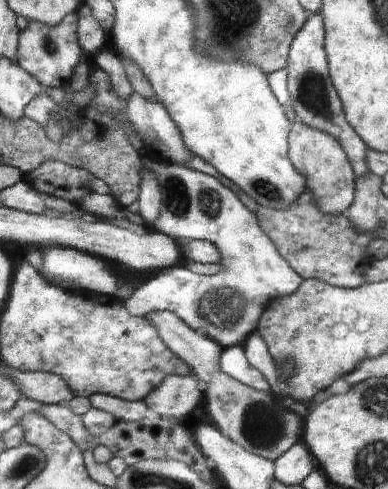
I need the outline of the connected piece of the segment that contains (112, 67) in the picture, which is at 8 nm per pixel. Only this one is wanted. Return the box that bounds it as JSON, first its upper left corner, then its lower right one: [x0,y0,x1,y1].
[94,44,133,101]

